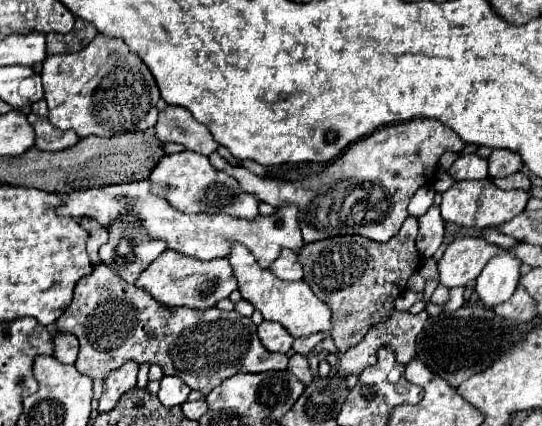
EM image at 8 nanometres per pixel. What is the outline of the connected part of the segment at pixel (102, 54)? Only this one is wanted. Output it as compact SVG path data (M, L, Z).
M97 34L83 50L75 54L53 54L47 56L41 70L43 92L49 106L49 122L59 130L75 130L83 136L113 136L129 130L147 130L157 122L157 84L151 70L143 64L139 54L131 52L121 38Z

